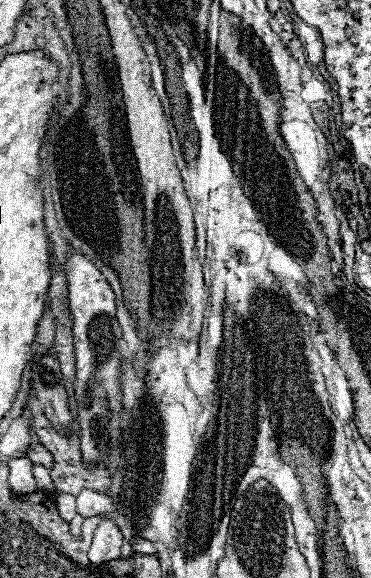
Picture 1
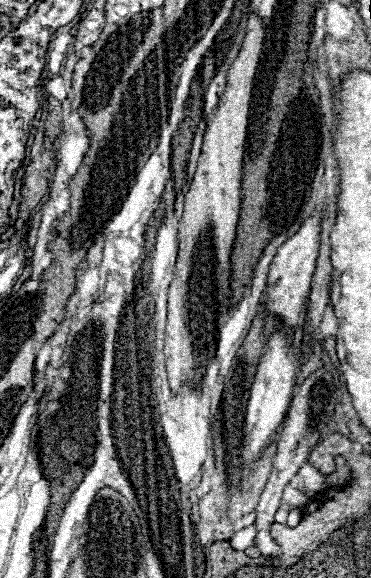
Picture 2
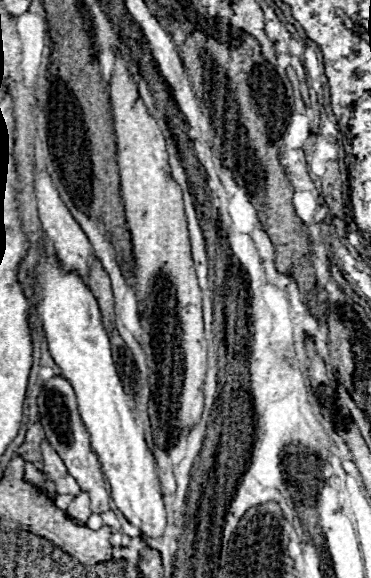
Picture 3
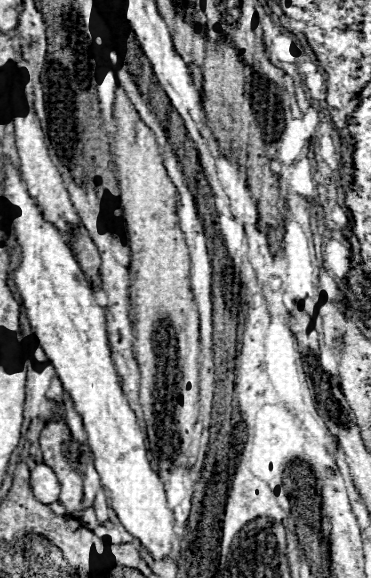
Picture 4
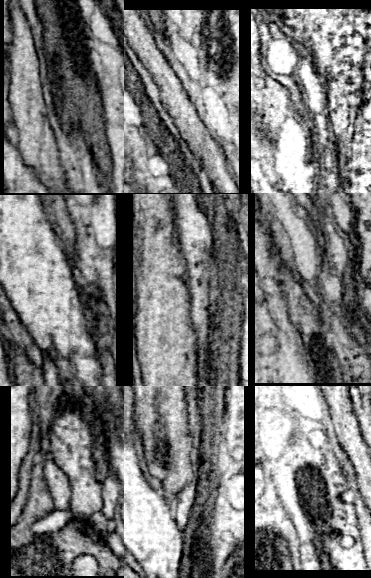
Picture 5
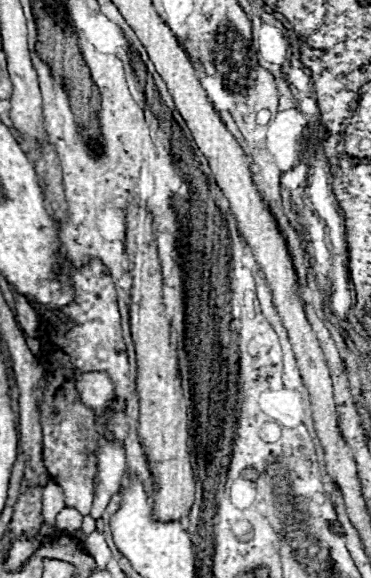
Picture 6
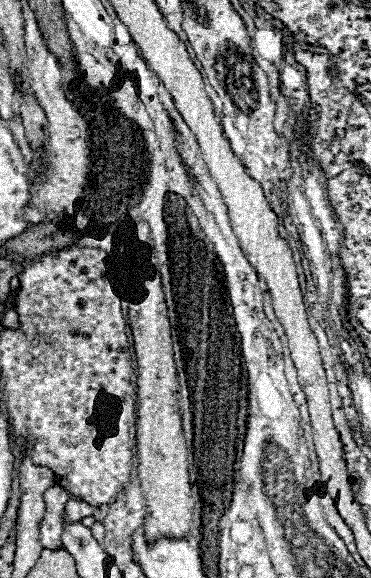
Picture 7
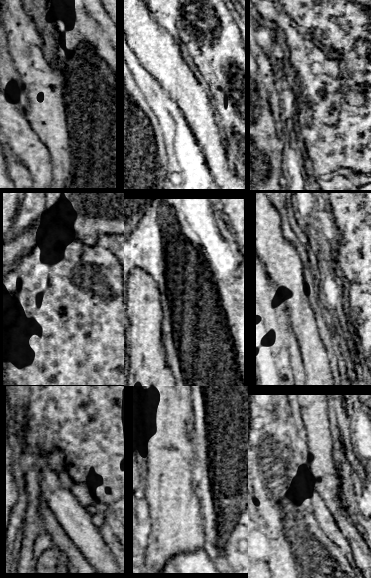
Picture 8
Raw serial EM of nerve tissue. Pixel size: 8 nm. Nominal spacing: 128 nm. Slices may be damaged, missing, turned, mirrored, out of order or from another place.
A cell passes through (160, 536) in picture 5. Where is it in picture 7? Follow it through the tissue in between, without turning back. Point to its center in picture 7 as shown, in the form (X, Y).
(174, 568)

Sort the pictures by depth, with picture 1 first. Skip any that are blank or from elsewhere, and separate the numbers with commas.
1, 2, 3, 4, 5, 6, 7, 8

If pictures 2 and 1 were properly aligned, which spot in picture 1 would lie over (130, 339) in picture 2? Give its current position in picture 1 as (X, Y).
(240, 339)

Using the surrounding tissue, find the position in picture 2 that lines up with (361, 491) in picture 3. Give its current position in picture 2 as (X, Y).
(9, 491)

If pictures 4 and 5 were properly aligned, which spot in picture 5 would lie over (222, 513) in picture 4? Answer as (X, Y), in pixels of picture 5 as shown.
(218, 513)

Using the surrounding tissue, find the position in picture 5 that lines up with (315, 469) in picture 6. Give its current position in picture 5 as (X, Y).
(323, 460)

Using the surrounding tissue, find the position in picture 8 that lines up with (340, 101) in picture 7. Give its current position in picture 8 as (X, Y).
(342, 98)

